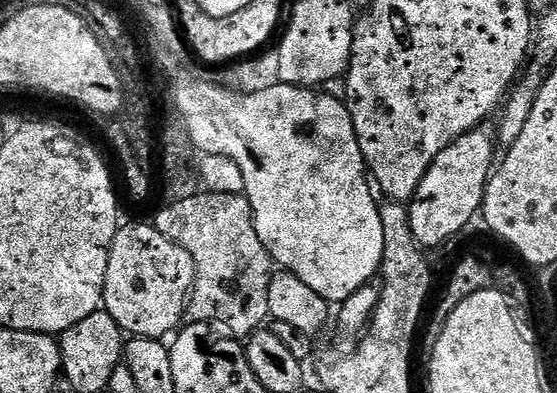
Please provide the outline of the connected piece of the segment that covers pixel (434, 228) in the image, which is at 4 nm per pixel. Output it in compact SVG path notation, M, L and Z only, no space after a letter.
M478 127L459 135L455 143L435 155L435 163L431 163L427 175L423 175L415 191L413 200L407 205L411 231L419 244L423 247L440 247L457 232L462 232L475 213L481 211L485 185L495 168L497 149L499 153L494 130Z

